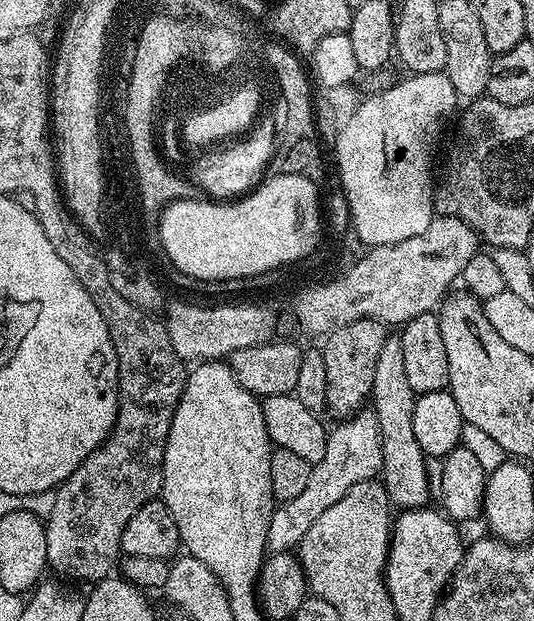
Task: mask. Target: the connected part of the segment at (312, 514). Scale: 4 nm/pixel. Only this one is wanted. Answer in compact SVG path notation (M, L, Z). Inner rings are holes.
M364 409L358 411L342 421L336 422L330 428L325 445L325 457L312 466L309 473L309 482L301 497L293 497L293 501L278 504L269 521L267 533L267 551L294 552L300 541L309 533L313 526L325 513L325 509L345 497L353 485L366 479L376 478L383 470L383 450L381 449L381 429L377 425L374 410Z

